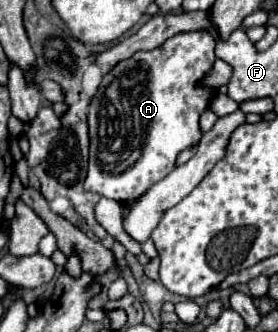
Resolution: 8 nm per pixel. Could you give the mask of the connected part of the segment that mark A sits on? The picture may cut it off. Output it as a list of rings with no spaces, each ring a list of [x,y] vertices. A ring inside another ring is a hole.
[[[189,31],[171,37],[157,49],[133,53],[129,61],[119,61],[109,73],[105,73],[99,91],[89,105],[91,155],[85,179],[87,191],[115,199],[119,203],[135,199],[175,169],[175,157],[181,151],[199,145],[203,135],[199,129],[199,117],[205,109],[209,109],[209,103],[215,95],[215,91],[205,89],[201,81],[205,73],[213,69],[215,59],[215,37],[209,31]]]

